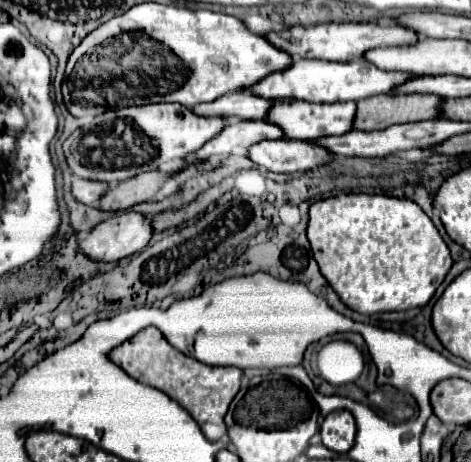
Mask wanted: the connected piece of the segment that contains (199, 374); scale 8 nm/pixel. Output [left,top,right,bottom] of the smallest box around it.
[110,326,242,440]

